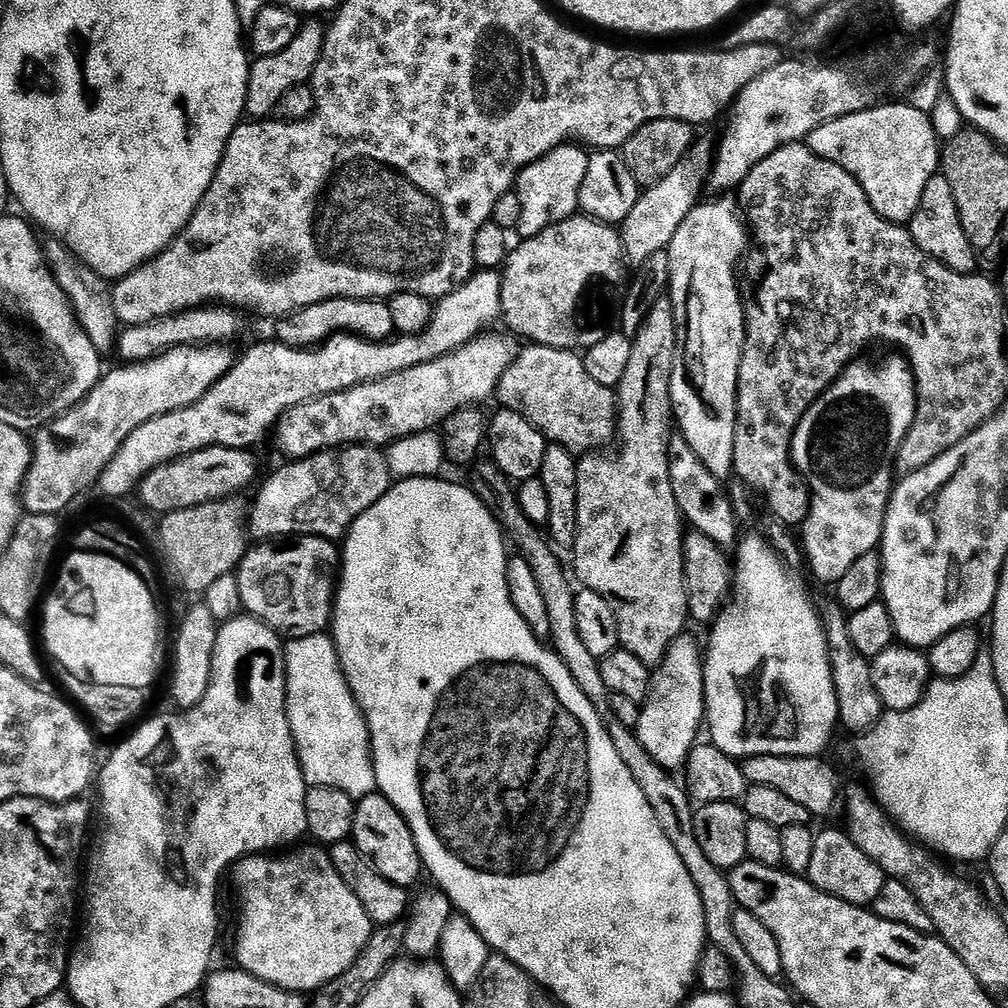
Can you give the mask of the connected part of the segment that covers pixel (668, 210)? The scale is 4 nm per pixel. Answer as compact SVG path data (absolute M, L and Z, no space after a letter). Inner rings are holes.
M697 143L690 158L685 158L678 166L674 166L674 170L670 170L670 174L666 174L662 182L641 191L634 210L630 210L630 214L618 228L624 247L625 261L633 269L640 268L642 262L646 262L646 258L667 249L674 234L678 234L678 226L682 226L686 214L690 214L690 210L696 207L700 198L698 197L700 186L703 182L705 184L709 168L710 148L708 152L706 145Z

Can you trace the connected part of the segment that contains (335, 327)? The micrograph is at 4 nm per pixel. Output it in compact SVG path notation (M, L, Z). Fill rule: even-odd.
M334 298L305 308L287 317L281 324L284 325L281 326L279 335L283 343L295 348L319 346L331 336L337 336L339 332L350 332L368 340L386 340L397 331L394 326L394 314L390 314L390 306L384 300Z

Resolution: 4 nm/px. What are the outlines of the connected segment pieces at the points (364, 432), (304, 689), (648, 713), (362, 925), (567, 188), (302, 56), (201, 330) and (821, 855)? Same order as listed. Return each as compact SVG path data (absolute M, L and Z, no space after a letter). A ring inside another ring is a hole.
M485 330L470 342L466 342L466 346L442 358L434 358L434 362L422 362L422 366L410 366L410 370L402 370L402 374L390 374L390 378L382 378L378 382L366 382L362 386L319 396L310 402L294 406L289 412L282 414L282 418L276 423L274 437L276 436L277 446L288 455L288 458L303 460L315 456L318 452L327 452L329 448L343 448L350 444L391 446L395 440L405 440L408 436L419 437L420 432L428 432L431 428L439 429L454 410L483 405L483 400L491 401L495 397L502 374L506 374L506 370L510 370L510 366L516 361L517 337L507 331L504 331L505 333L496 331Z
M321 634L306 638L292 638L286 644L286 663L288 666L288 721L300 765L304 771L304 781L309 786L330 786L350 794L359 802L363 796L371 796L377 791L376 765L372 763L372 735L368 732L368 719L360 709L359 702L348 685L348 677L340 664L336 644L331 635Z
M682 634L678 638L674 638L674 642L668 647L668 652L664 655L664 660L662 663L656 665L652 674L652 689L648 692L648 698L644 701L642 705L642 711L640 714L640 721L638 722L636 728L634 729L636 735L639 737L640 743L645 749L653 756L653 758L667 770L675 770L674 768L683 769L688 762L688 753L696 747L698 743L698 737L700 728L702 732L702 725L706 720L706 713L704 710L704 656L702 655L702 644L695 640L694 637L688 636L689 634Z
M304 846L279 854L253 854L236 861L234 872L236 888L240 891L240 925L236 928L235 963L276 987L312 994L350 968L371 938L374 925L354 890L350 890L342 874L338 874L331 851L324 846L300 847Z
M569 142L559 144L521 170L514 185L514 191L522 202L522 218L515 229L521 237L537 236L542 234L542 230L577 215L588 157L589 153L579 143Z
M308 18L303 21L298 30L298 38L273 56L262 56L251 61L248 69L248 89L246 90L245 113L252 118L268 118L275 113L278 102L294 86L302 86L309 83L314 70L320 61L322 46L324 45L325 25L319 24L319 19Z
M201 306L199 308L189 308L186 312L176 312L173 316L164 316L160 320L155 320L149 324L138 324L128 326L119 333L118 348L120 344L121 361L139 362L142 360L152 360L158 354L162 354L171 348L186 346L187 344L219 344L221 342L231 341L231 336L240 328L241 313L232 306Z
M820 830L816 832L814 855L810 861L810 870L806 874L806 879L818 890L842 902L871 906L878 898L878 894L882 894L886 877L884 871L870 857L862 854L862 850L858 850L858 846L847 831L822 832Z

